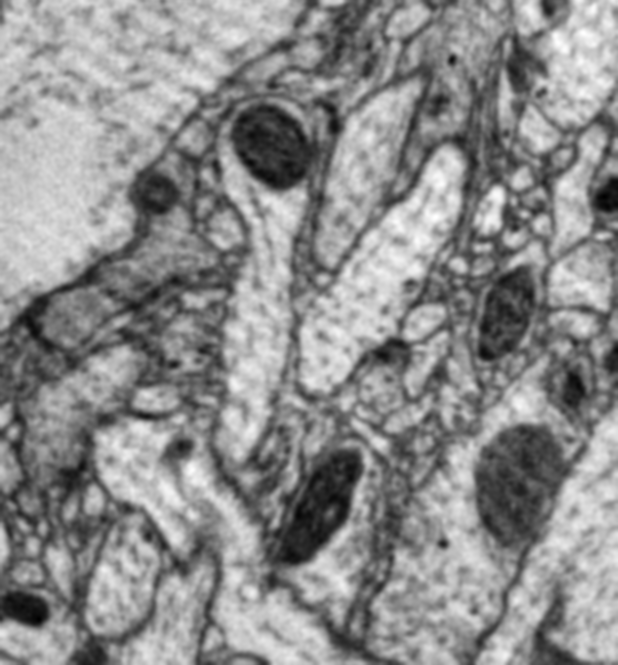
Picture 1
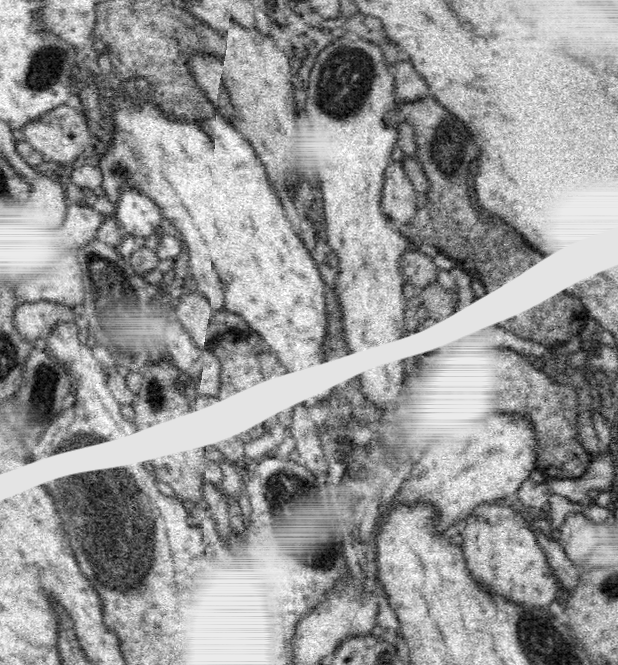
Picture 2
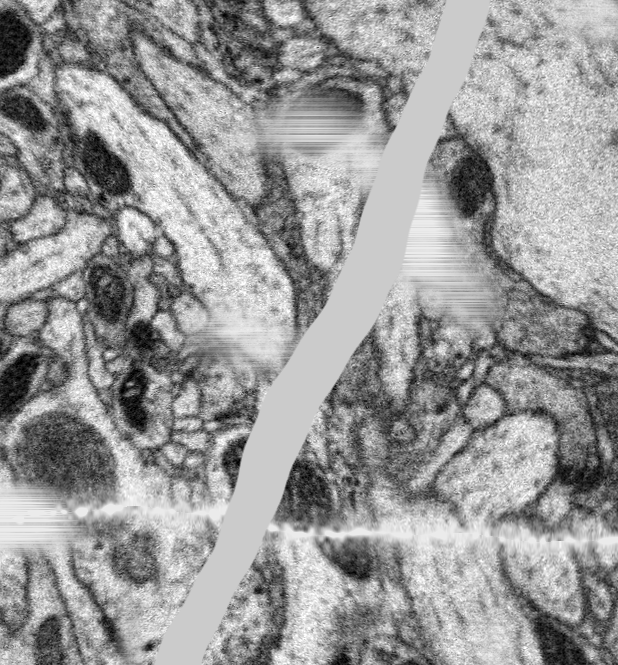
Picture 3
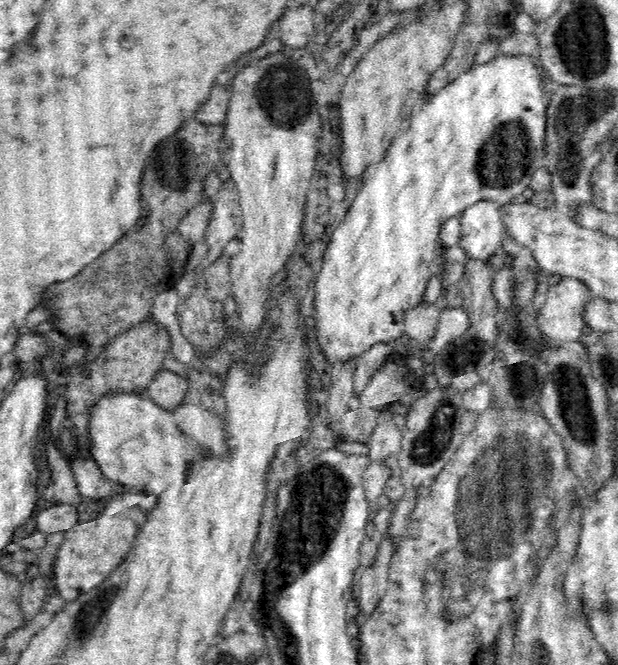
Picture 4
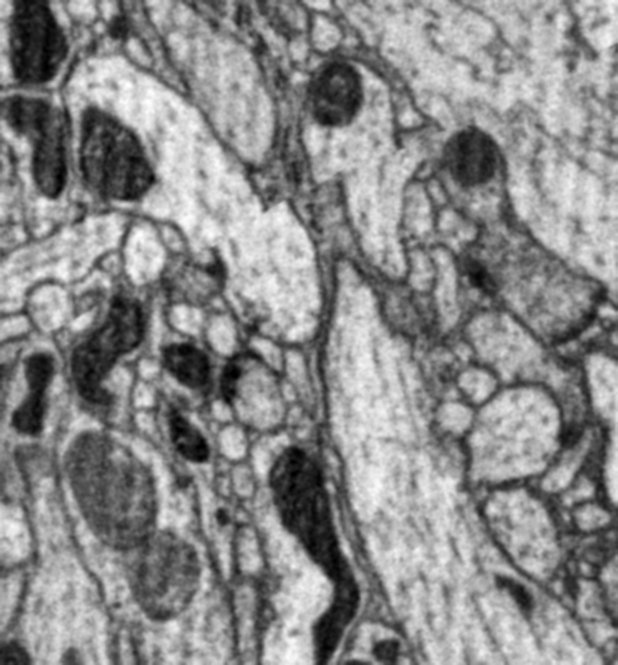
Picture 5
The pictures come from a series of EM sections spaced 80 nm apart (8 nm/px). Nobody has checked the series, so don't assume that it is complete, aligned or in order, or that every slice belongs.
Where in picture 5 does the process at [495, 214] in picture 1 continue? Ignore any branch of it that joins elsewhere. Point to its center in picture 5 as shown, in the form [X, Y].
[144, 255]

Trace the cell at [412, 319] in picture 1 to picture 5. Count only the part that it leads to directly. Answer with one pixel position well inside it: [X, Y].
[220, 331]

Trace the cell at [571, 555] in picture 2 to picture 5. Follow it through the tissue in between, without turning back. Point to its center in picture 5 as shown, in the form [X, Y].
[590, 516]

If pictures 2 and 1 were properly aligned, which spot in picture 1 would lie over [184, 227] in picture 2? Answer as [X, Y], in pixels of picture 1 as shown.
[439, 248]

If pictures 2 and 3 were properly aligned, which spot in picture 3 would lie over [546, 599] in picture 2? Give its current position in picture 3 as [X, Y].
[576, 624]

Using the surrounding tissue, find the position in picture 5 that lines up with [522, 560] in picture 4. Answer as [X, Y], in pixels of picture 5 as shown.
[92, 550]

